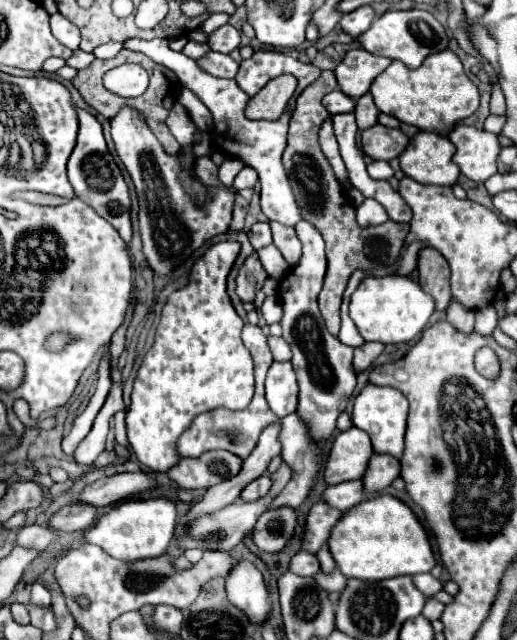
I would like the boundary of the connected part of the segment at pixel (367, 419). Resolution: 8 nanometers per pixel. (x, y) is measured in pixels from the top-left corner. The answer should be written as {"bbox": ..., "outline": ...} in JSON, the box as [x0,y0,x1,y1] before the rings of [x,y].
{"bbox":[352,382,408,458],"outline":[[[368,382],[362,392],[354,400],[354,410],[352,410],[352,422],[356,428],[364,430],[372,438],[374,452],[382,454],[392,454],[394,458],[402,456],[404,450],[404,432],[406,432],[406,418],[408,418],[408,400],[404,394],[396,388],[386,388],[386,386],[376,386]]]}

